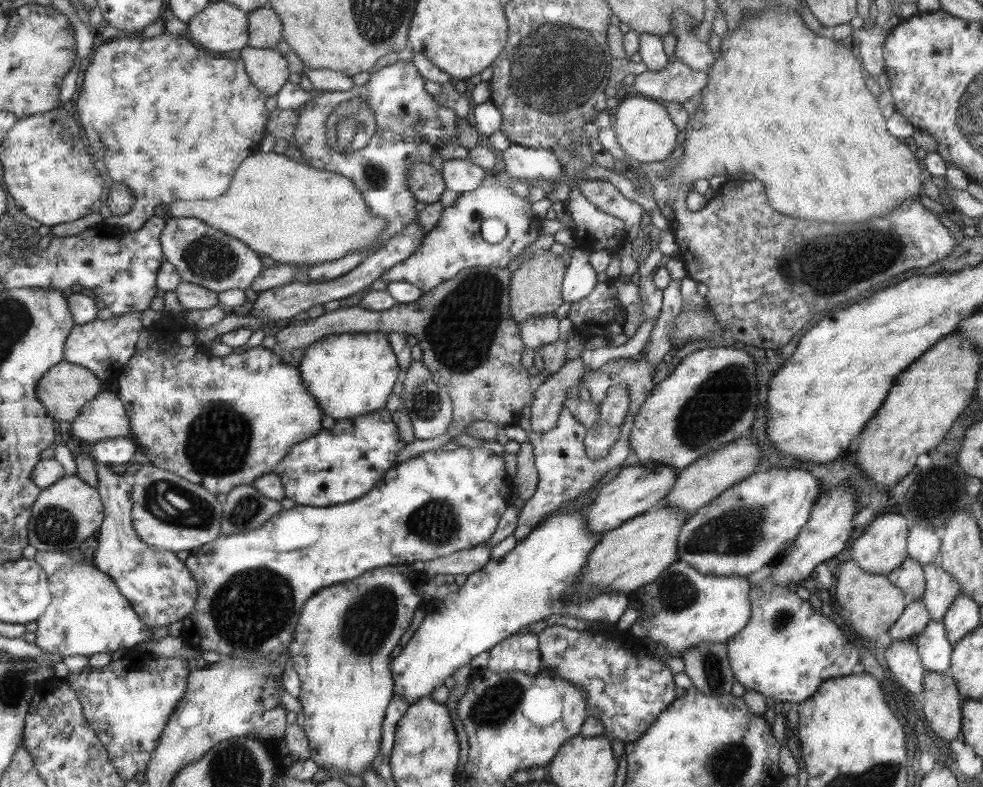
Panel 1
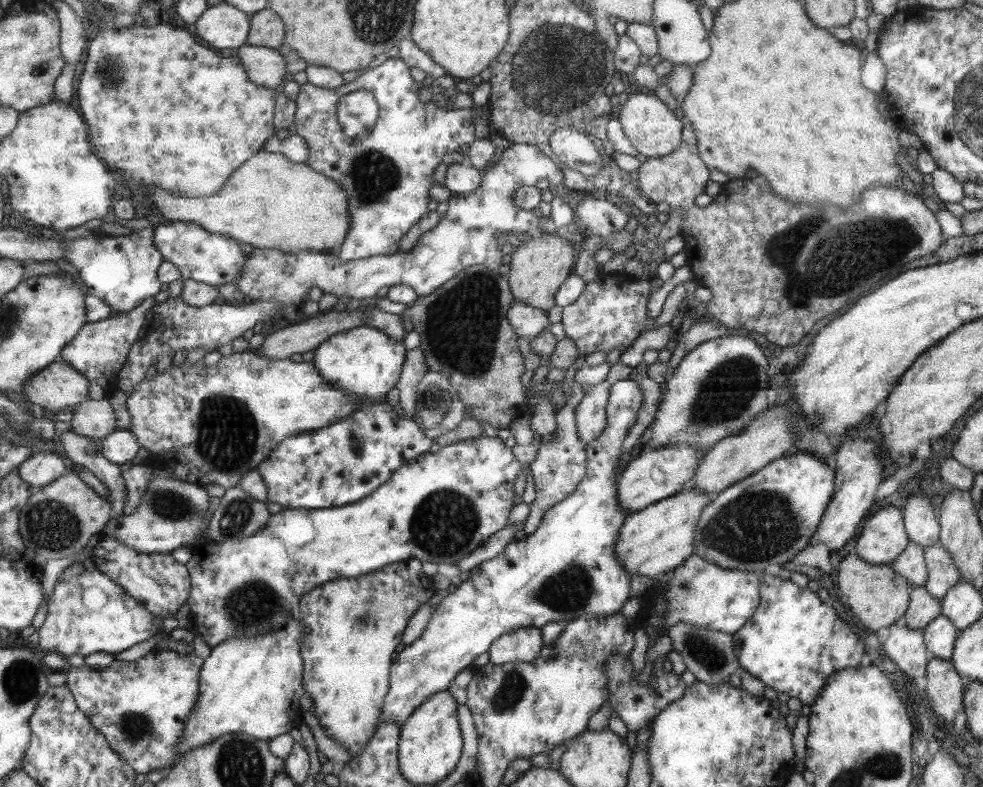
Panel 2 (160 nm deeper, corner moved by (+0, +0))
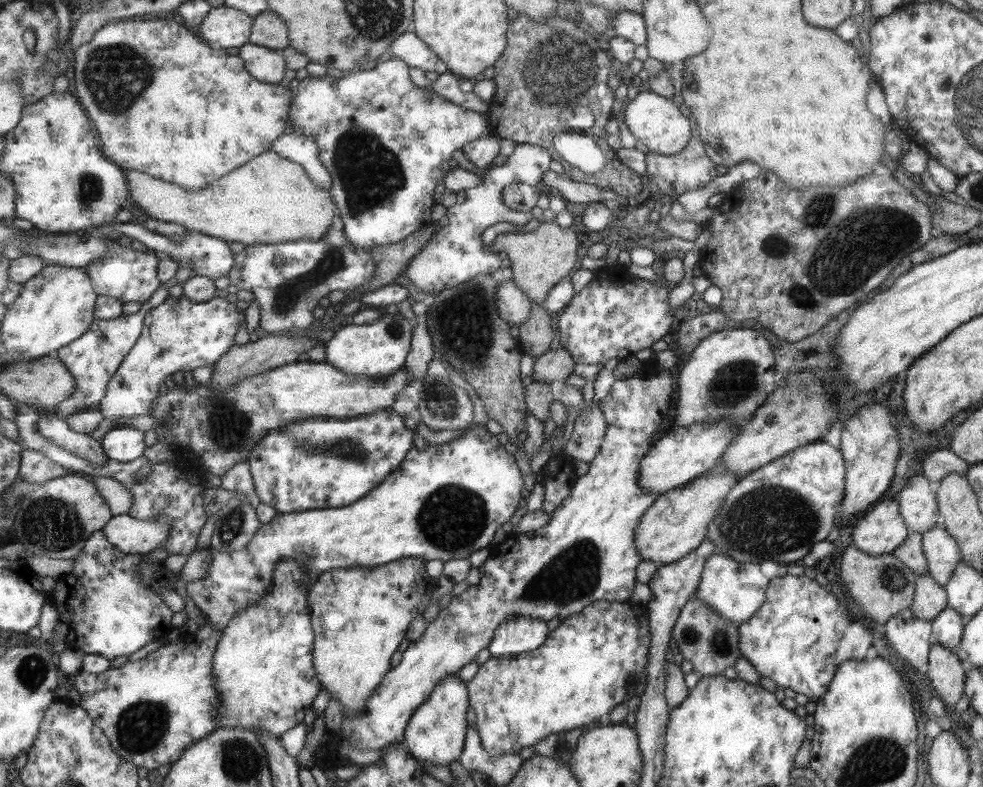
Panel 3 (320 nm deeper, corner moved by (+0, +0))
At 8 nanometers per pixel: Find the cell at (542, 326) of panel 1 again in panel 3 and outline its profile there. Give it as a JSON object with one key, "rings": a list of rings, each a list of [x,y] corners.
{"rings":[[[513,282],[498,283],[494,294],[498,315],[509,324],[518,324],[527,318],[530,300]]]}

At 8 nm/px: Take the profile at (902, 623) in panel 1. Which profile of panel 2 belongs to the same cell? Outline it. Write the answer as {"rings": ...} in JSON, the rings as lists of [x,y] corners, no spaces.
{"rings":[[[924,586],[910,589],[910,602],[900,622],[910,629],[924,629],[931,620],[940,614],[939,599],[932,597]]]}

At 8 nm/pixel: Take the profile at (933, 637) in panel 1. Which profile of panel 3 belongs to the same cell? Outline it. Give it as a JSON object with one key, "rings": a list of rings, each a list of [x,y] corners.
{"rings":[[[945,607],[931,619],[933,641],[947,648],[959,646],[965,619],[954,608]]]}

